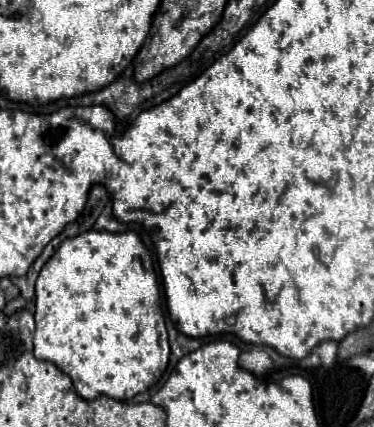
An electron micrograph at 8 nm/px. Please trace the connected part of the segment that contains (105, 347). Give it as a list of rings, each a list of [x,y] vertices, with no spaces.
[[[90,230],[60,244],[56,254],[44,264],[35,284],[34,356],[54,362],[70,376],[76,392],[84,400],[108,396],[114,400],[130,400],[158,382],[168,368],[170,346],[164,326],[156,314],[144,314],[144,300],[156,300],[154,272],[146,260],[150,258],[136,232],[98,232]]]

